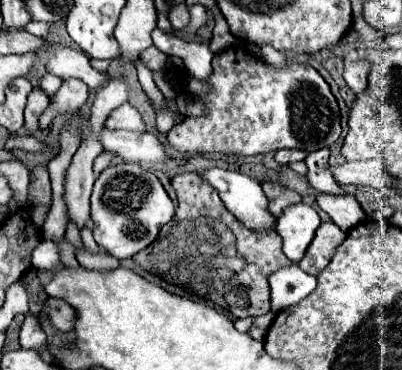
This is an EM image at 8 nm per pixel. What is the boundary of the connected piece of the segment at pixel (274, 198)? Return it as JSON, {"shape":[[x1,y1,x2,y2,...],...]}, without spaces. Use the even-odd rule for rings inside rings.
{"shape":[[264,181,262,189,264,189,264,195,268,197,268,211,274,217,278,217,282,213,282,209,286,209,288,205,300,201,300,195,296,191,288,189,288,187,284,191,284,187,280,183,274,183,274,181]]}

